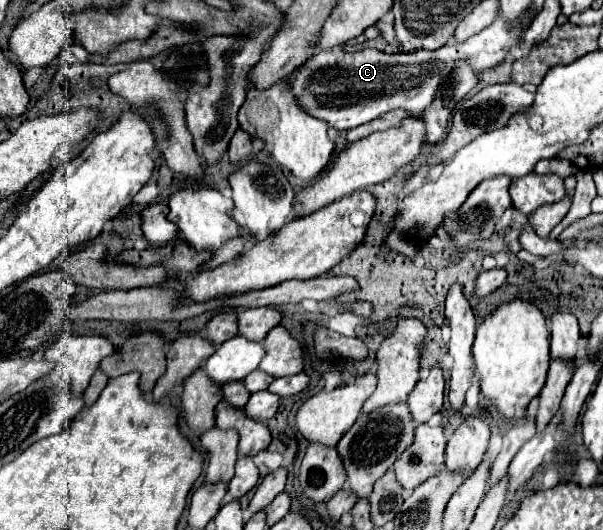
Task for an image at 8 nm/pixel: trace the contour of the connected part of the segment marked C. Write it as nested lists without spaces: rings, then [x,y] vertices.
[[[497,16],[497,20],[477,36],[465,42],[445,44],[433,52],[413,50],[387,54],[377,48],[343,50],[337,46],[329,52],[319,52],[309,58],[299,70],[293,72],[293,76],[289,76],[287,82],[289,90],[311,116],[325,120],[337,130],[351,130],[395,108],[405,108],[411,114],[421,114],[433,102],[441,80],[453,70],[455,60],[469,62],[481,74],[505,58],[509,48],[517,44],[517,34],[517,24],[507,26],[503,24],[503,18]]]

